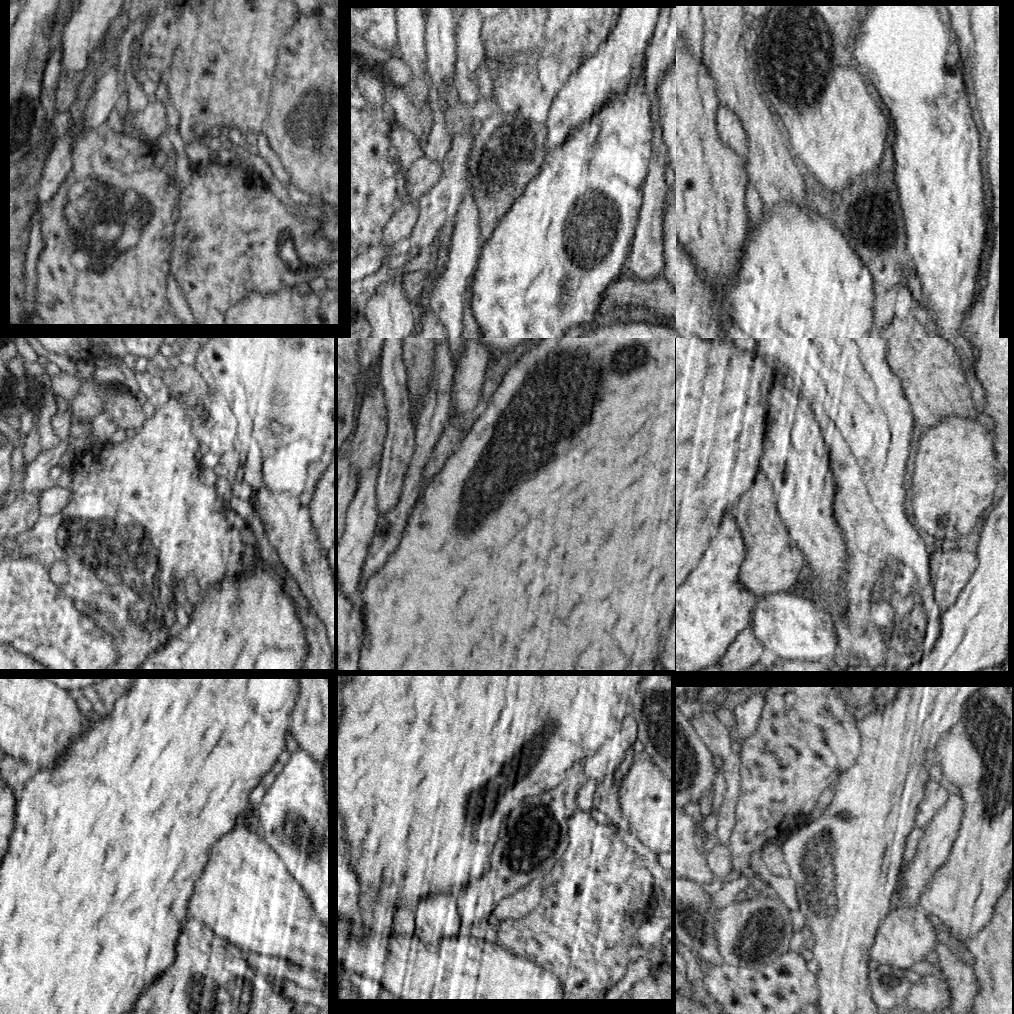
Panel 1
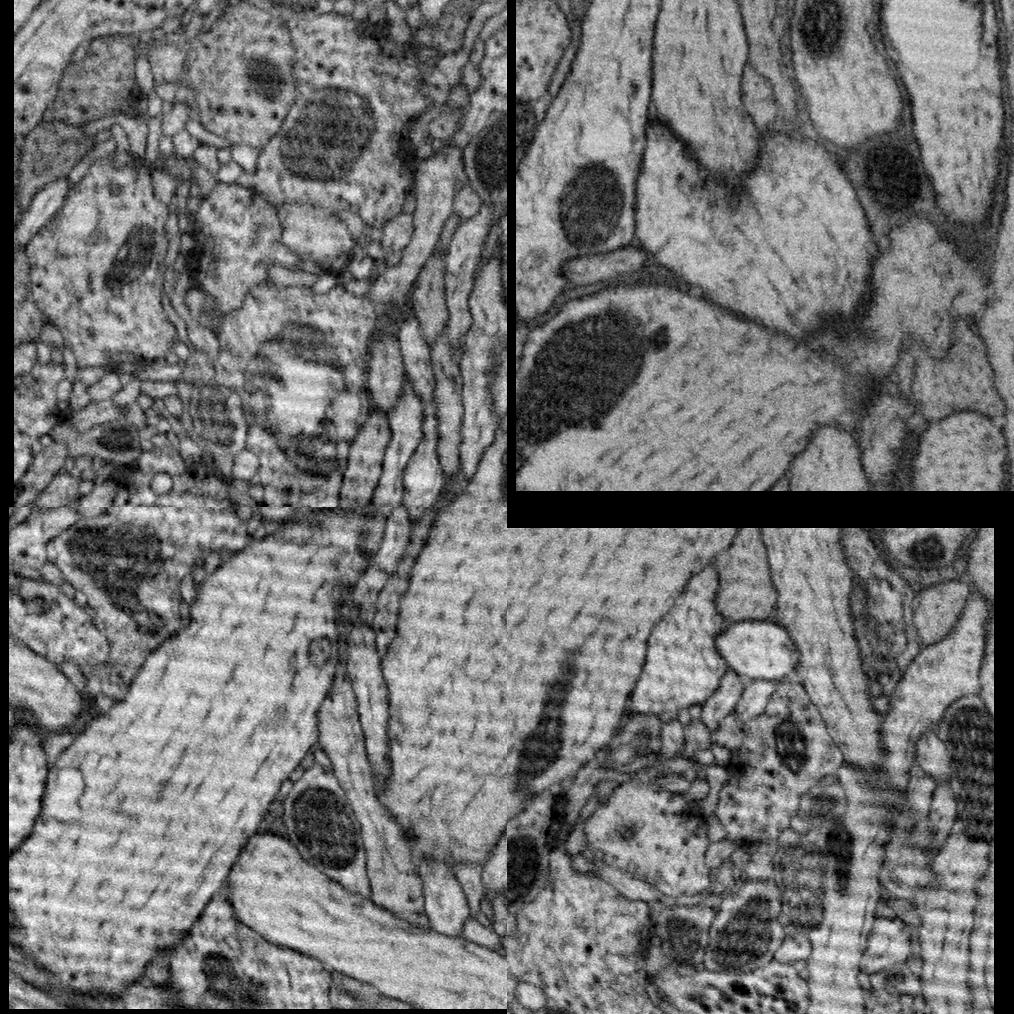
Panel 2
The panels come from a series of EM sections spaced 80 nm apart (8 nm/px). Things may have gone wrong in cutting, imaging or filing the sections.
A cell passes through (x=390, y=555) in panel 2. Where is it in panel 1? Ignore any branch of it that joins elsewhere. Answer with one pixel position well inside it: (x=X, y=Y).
(x=398, y=447)

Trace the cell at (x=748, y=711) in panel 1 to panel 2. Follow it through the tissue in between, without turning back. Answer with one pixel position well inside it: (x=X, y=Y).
(x=754, y=699)

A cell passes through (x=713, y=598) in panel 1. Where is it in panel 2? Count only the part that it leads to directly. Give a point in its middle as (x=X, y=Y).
(x=682, y=668)

